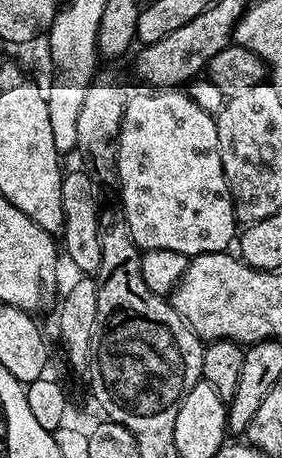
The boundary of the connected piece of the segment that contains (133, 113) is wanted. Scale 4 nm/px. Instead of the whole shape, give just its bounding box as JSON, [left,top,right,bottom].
[117,88,237,256]

